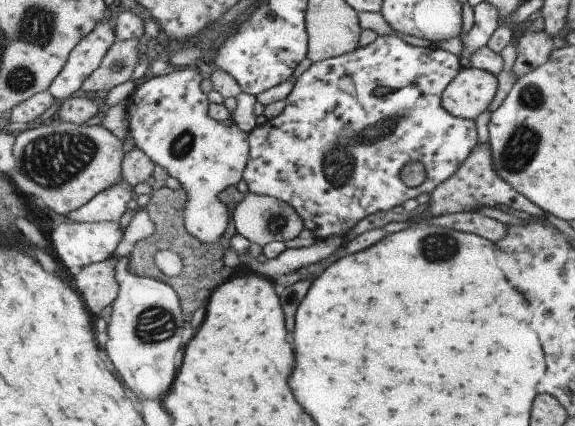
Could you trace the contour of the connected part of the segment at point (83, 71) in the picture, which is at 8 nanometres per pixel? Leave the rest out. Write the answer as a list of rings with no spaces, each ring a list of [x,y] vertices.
[[[107,16],[107,20],[103,20],[91,32],[91,35],[86,36],[74,48],[66,67],[49,88],[49,92],[53,94],[55,99],[59,99],[63,103],[71,98],[75,92],[81,91],[83,82],[101,66],[109,49],[117,40],[116,26],[111,27],[113,23],[115,21],[111,19],[111,16]]]

